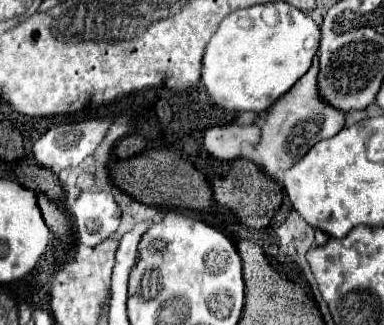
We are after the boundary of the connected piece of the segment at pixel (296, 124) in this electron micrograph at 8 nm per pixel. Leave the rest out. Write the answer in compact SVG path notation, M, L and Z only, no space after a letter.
M316 54L312 60L310 71L308 71L284 97L280 97L280 101L274 101L274 103L270 105L270 109L268 109L264 121L262 121L262 141L260 141L260 145L256 147L256 151L258 151L258 157L260 157L260 167L262 167L268 175L272 175L272 177L280 177L284 169L290 169L290 167L292 167L300 157L304 157L304 153L308 153L318 141L328 139L328 137L334 137L334 135L344 127L344 123L346 123L346 113L340 111L340 109L336 109L336 107L332 107L332 105L328 105L328 103L324 101L324 97L320 95L320 91L318 91L318 73L319 59L318 54Z

